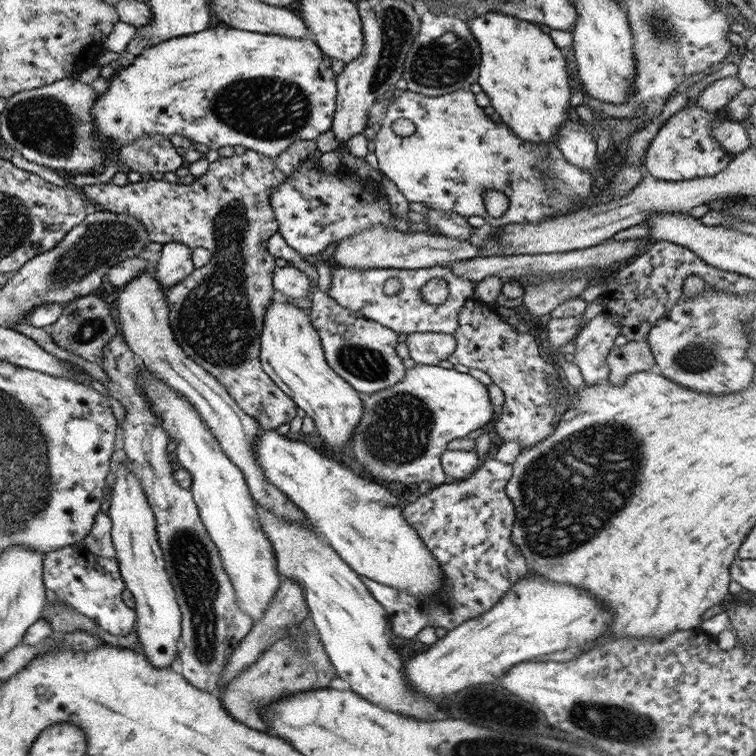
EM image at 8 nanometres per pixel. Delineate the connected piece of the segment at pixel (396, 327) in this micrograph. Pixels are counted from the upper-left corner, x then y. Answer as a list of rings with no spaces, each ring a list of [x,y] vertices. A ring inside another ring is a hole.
[[[330,266],[331,283],[327,296],[339,306],[362,318],[381,324],[395,334],[411,332],[439,332],[453,334],[457,328],[457,316],[466,300],[472,298],[475,283],[458,277],[449,267],[396,269],[396,268],[363,268]],[[389,278],[399,280],[399,291],[393,295],[383,293],[383,284]],[[431,278],[442,278],[446,282],[448,295],[443,304],[428,304],[419,297],[419,288]]]

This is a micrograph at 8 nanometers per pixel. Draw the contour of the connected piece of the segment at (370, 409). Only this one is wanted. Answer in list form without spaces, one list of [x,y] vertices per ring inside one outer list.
[[[416,364],[397,384],[361,395],[361,402],[363,414],[345,448],[354,466],[361,464],[362,470],[379,482],[429,481],[431,486],[445,482],[446,474],[439,466],[447,443],[481,428],[493,416],[485,385],[469,373],[438,365]]]

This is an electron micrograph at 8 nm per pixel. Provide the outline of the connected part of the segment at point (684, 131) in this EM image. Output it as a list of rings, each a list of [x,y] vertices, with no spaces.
[[[695,106],[687,108],[687,110],[678,110],[677,107],[671,108],[663,124],[655,133],[655,136],[649,142],[646,148],[644,158],[642,161],[643,166],[654,180],[665,182],[679,182],[683,180],[692,180],[702,177],[713,177],[715,174],[723,171],[727,163],[731,160],[732,156],[728,154],[713,138],[711,138],[711,121],[715,117],[721,117],[721,112],[707,113]]]

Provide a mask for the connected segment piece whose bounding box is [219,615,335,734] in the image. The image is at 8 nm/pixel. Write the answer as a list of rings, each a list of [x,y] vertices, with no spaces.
[[[309,615],[299,623],[299,629],[305,633],[305,642],[301,642],[304,644],[303,647],[295,651],[295,642],[291,636],[281,638],[266,648],[254,661],[255,663],[249,665],[247,669],[243,669],[219,688],[221,706],[233,720],[259,730],[259,732],[271,734],[267,723],[263,721],[263,708],[267,708],[271,702],[277,702],[295,692],[325,689],[328,686],[329,681],[335,675],[335,670],[323,651],[320,637],[314,630]]]

